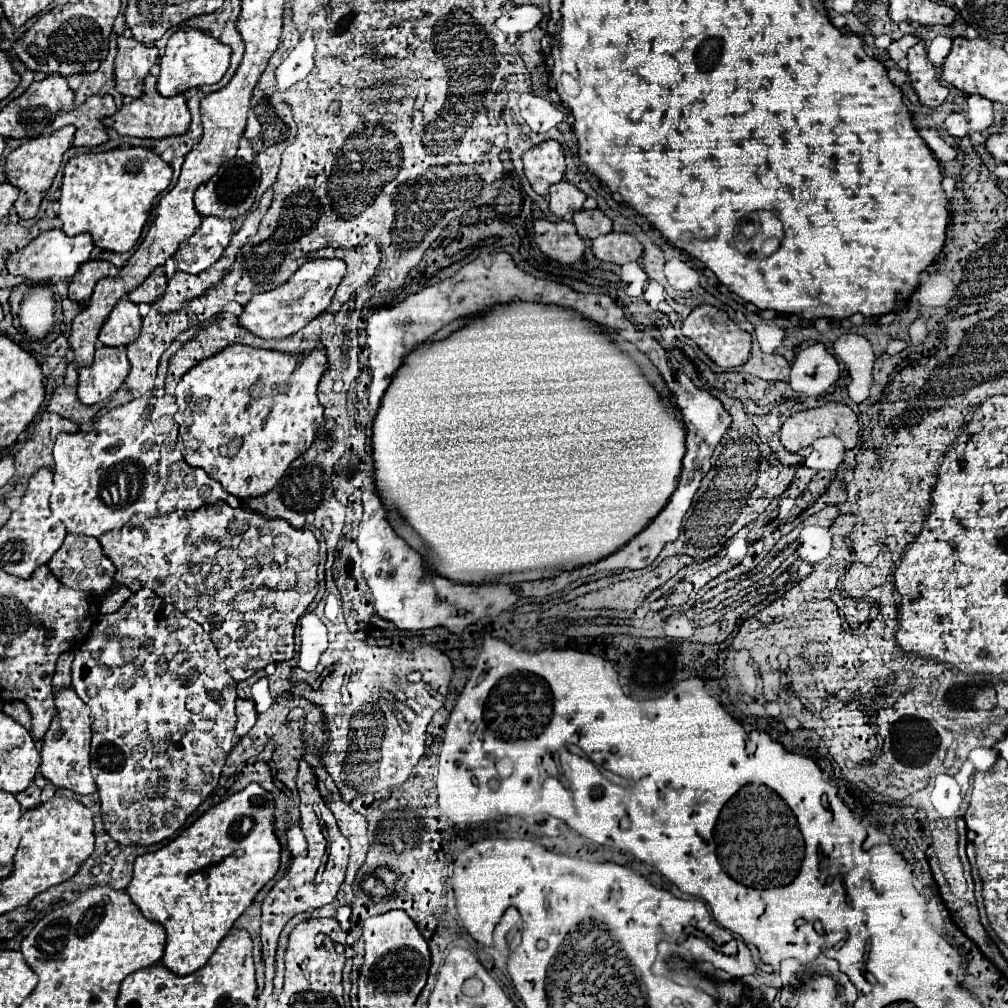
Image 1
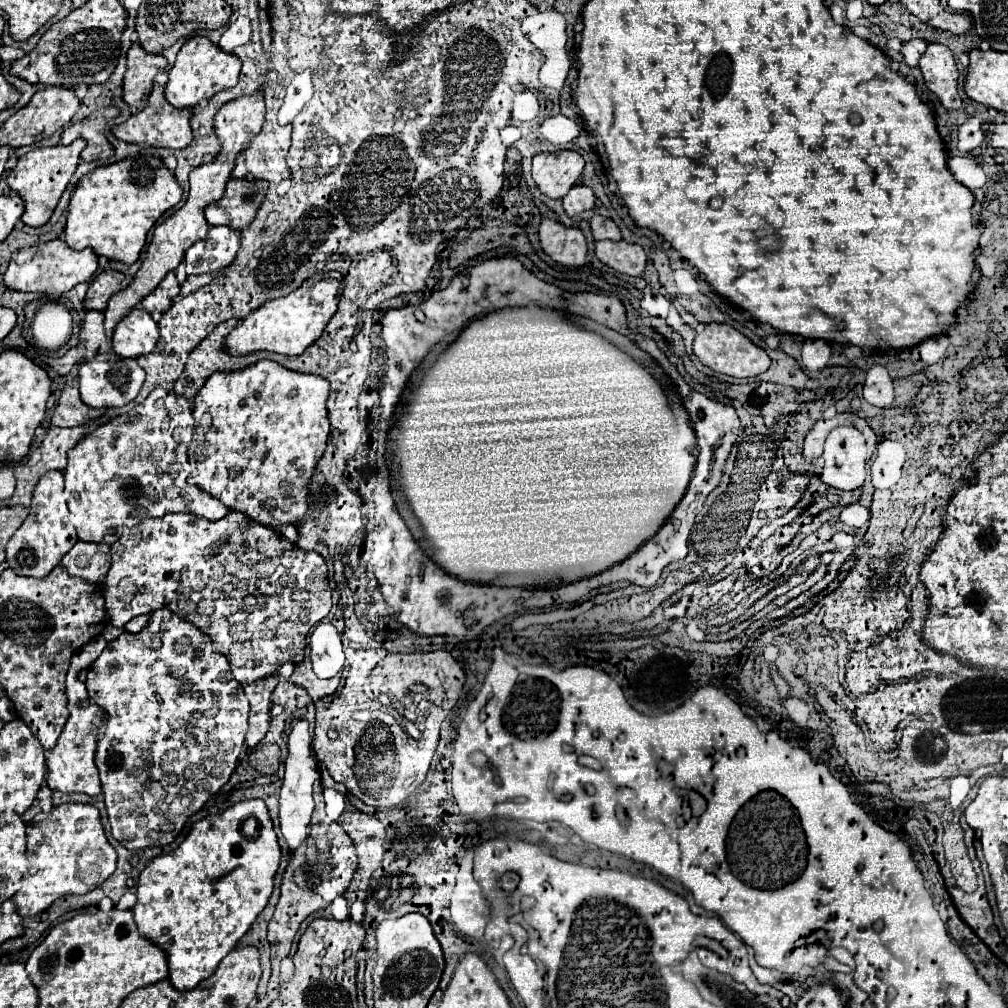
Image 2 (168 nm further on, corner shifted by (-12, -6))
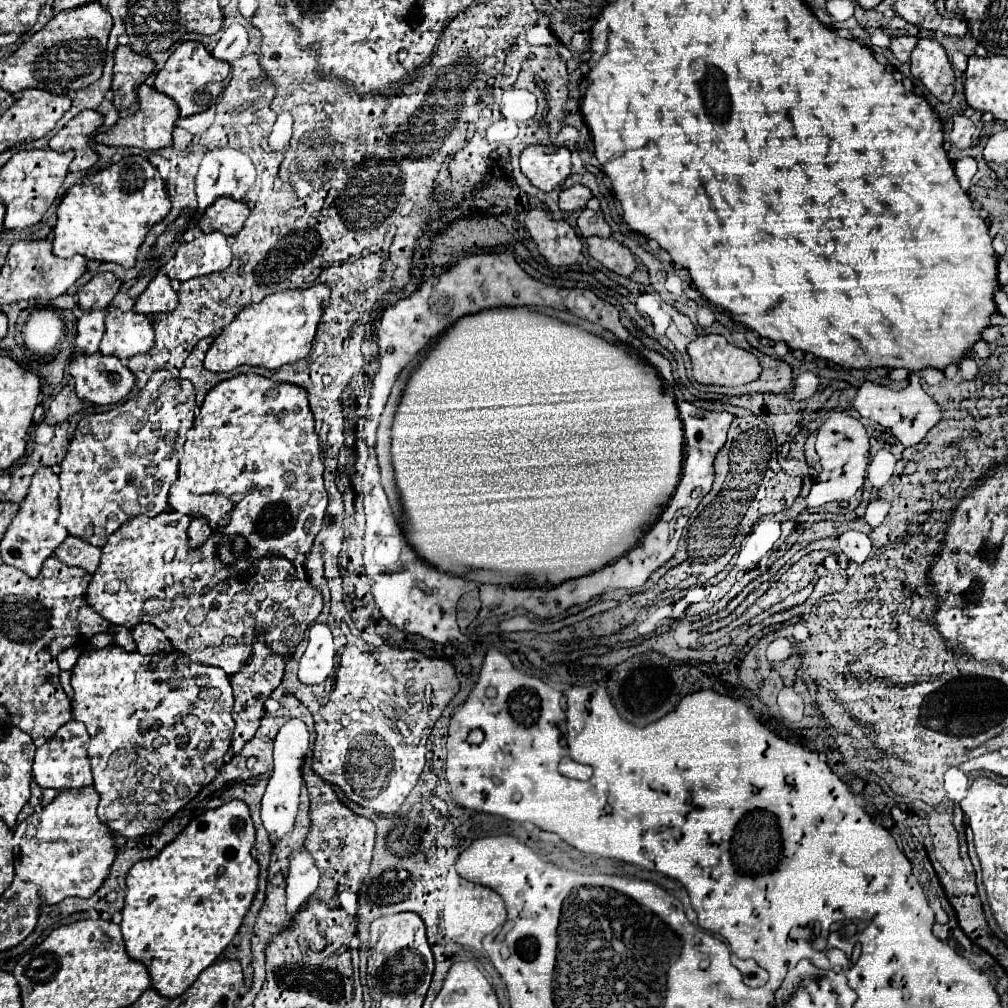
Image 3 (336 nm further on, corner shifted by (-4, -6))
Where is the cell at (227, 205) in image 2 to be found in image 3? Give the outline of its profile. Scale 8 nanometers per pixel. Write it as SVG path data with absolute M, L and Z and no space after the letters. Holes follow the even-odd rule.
M221 196L205 210L205 214L197 220L197 224L203 232L219 230L227 236L235 236L243 228L247 216L249 216L249 206L243 200Z

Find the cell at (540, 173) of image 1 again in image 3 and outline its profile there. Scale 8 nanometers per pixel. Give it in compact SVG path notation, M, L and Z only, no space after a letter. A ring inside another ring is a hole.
M527 146L521 152L521 172L535 188L551 192L571 174L571 152L565 146Z

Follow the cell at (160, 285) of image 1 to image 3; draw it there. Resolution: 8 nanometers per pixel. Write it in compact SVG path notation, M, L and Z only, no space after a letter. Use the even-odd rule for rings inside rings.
M157 272L155 278L149 282L147 290L137 298L135 310L139 314L159 314L159 312L173 312L177 306L177 292L169 284L169 276Z

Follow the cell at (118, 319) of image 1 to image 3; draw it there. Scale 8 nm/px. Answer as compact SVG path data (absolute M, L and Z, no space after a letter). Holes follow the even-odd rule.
M111 308L105 316L105 334L99 350L109 356L127 360L135 354L145 354L153 348L153 324L137 312L121 312Z

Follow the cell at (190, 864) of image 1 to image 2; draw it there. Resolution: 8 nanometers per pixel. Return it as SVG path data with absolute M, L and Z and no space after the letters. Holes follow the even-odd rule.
M245 800L237 802L221 814L197 820L177 850L157 856L145 866L137 882L137 904L131 912L135 916L139 934L165 950L169 964L169 982L177 990L193 990L201 980L209 978L215 972L217 964L251 928L253 920L261 914L271 896L279 860L281 850L265 802ZM239 866L247 868L247 876L223 876Z

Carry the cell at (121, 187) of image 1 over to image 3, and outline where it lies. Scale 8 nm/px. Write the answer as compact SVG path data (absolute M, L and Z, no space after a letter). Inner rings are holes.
M143 156L121 158L117 164L75 184L63 196L53 228L53 254L61 258L81 254L89 260L115 262L123 268L133 268L137 248L147 230L163 220L169 210L171 198L157 168Z

